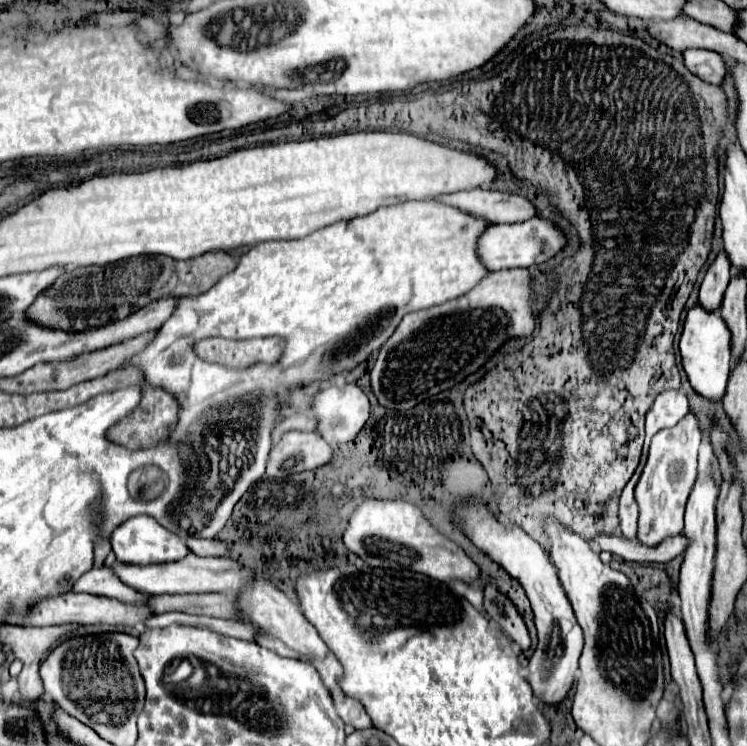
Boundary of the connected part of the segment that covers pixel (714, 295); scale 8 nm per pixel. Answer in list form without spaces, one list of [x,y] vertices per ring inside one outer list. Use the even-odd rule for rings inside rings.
[[[720,250],[702,280],[700,304],[704,302],[704,304],[708,304],[708,308],[718,308],[728,280],[730,280],[730,260],[728,260],[726,252]]]

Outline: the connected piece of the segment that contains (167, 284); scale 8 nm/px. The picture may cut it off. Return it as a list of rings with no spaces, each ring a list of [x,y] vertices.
[[[206,252],[188,260],[174,260],[168,256],[138,256],[128,258],[126,266],[120,262],[106,266],[84,266],[60,276],[34,304],[26,316],[38,320],[38,324],[50,324],[54,328],[70,328],[70,332],[82,332],[82,328],[94,328],[110,320],[128,316],[142,304],[174,298],[196,296],[210,290],[220,276],[234,268],[234,260],[226,252]]]

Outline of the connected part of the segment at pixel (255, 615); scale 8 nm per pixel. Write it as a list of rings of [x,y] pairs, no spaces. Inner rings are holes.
[[[252,576],[252,580],[236,592],[234,608],[236,608],[236,616],[238,616],[240,622],[248,622],[248,624],[252,624],[256,628],[256,636],[254,636],[254,642],[256,644],[260,644],[260,646],[264,646],[264,648],[268,648],[268,650],[272,650],[272,652],[276,652],[280,656],[286,656],[286,658],[296,658],[296,660],[302,660],[302,662],[312,662],[312,666],[320,674],[322,684],[332,694],[332,700],[334,700],[334,706],[336,706],[338,716],[342,716],[342,720],[346,724],[352,724],[358,730],[372,726],[372,722],[366,716],[362,704],[356,702],[354,698],[346,696],[338,688],[338,682],[336,680],[342,674],[342,666],[338,664],[336,656],[322,642],[322,638],[318,636],[316,628],[302,616],[298,604],[294,600],[290,600],[282,590],[278,590],[272,580]]]

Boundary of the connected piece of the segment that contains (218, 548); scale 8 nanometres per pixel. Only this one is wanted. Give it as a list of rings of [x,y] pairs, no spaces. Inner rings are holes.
[[[188,538],[186,546],[190,552],[198,556],[224,556],[226,554],[226,544],[220,540],[204,540],[204,538]]]

